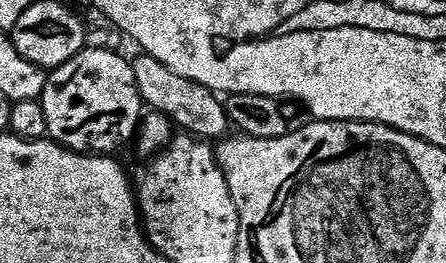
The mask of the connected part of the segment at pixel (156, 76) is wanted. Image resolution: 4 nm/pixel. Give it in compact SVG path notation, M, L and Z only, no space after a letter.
M144 54L138 57L132 61L133 73L141 103L146 109L163 113L182 133L206 142L217 142L230 135L229 115L225 113L225 105L218 93L207 86L199 86L199 82L191 82L191 78L183 78L183 74L175 74L175 70L167 70L167 66L155 58Z

